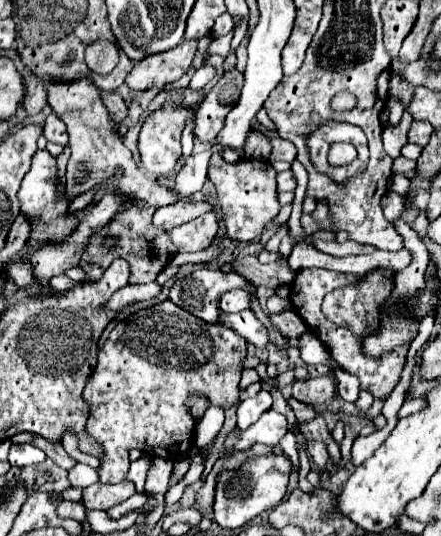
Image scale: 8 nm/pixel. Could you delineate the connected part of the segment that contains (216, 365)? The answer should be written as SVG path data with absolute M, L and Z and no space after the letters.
M173 301L157 303L151 309L141 309L133 313L127 321L117 323L111 331L109 339L99 351L99 361L89 377L87 389L83 391L85 401L91 407L91 415L87 419L87 431L103 445L105 457L101 459L99 479L101 483L121 483L129 471L129 451L141 449L147 453L155 453L159 457L171 457L177 461L185 457L193 443L193 427L195 421L187 417L187 409L183 409L183 401L191 393L203 393L211 405L231 407L239 401L239 379L243 371L243 359L247 355L247 343L233 329L223 325L207 325L199 321L195 315L177 307Z

